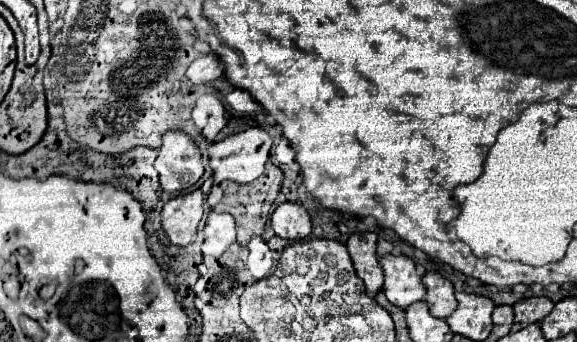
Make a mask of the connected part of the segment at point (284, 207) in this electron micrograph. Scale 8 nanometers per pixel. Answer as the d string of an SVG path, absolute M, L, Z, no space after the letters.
M284 202L272 214L272 228L276 236L286 240L302 240L312 232L310 216L300 204Z

